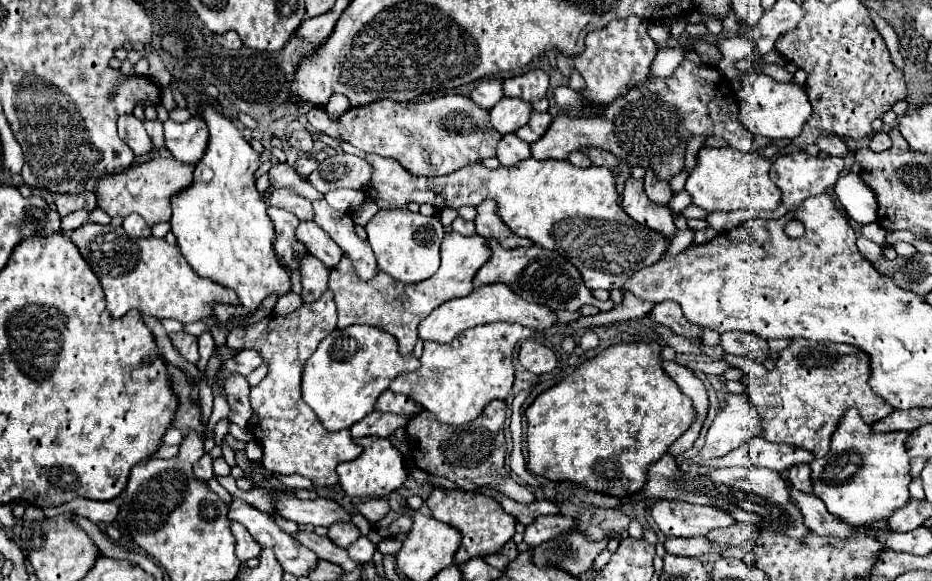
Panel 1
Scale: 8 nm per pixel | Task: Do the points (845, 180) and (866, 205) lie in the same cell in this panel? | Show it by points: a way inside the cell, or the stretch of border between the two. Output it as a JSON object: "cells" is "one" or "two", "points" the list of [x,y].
{"cells":"one","points":[[853,194]]}

